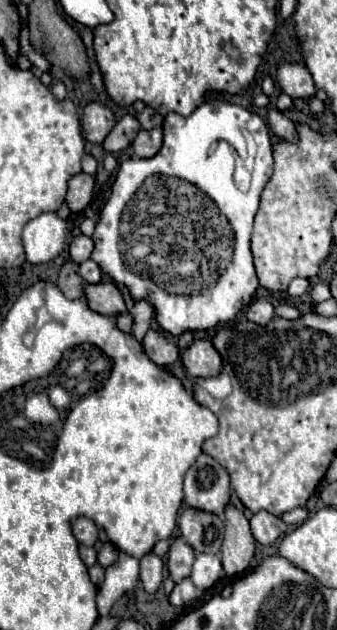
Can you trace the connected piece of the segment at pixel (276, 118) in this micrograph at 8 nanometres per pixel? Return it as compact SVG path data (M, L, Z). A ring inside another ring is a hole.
M277 108L267 112L267 126L271 128L273 134L277 134L277 136L283 138L283 140L291 140L291 142L297 140L295 124L293 124L293 122L283 114L283 112L279 112Z

